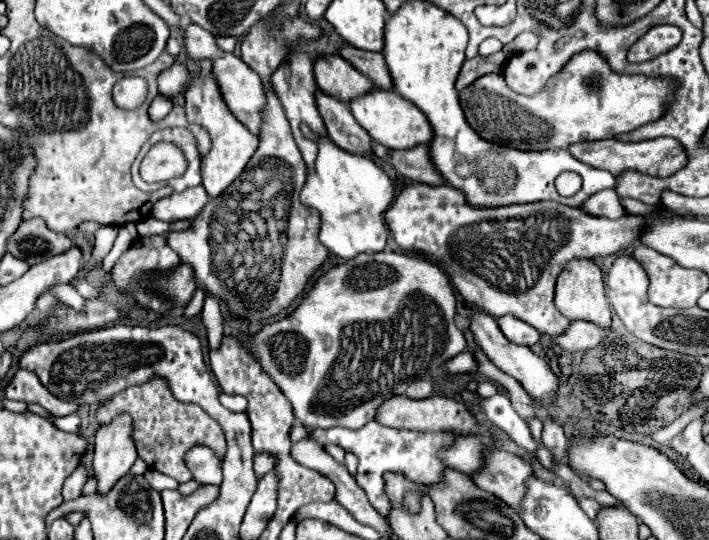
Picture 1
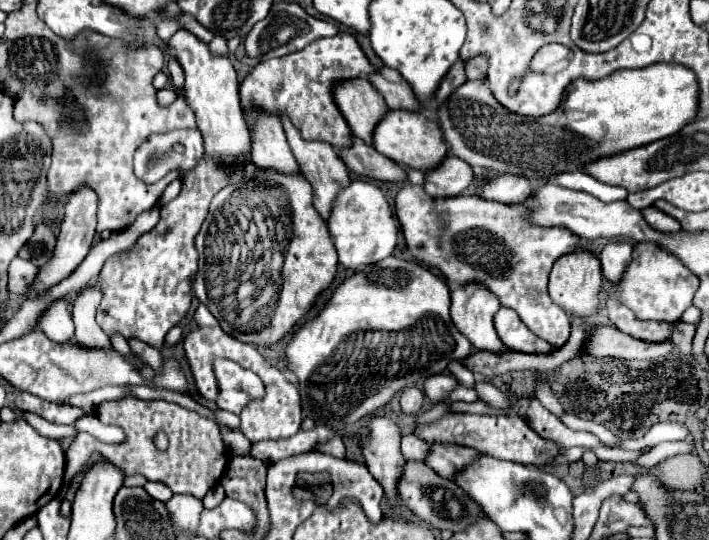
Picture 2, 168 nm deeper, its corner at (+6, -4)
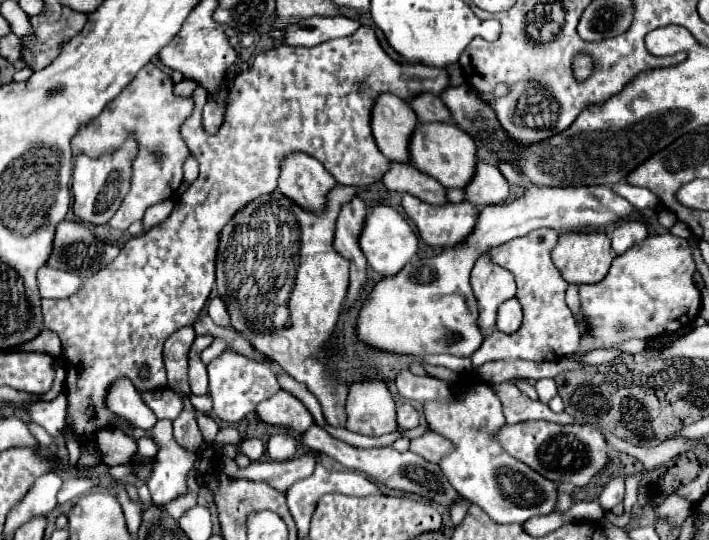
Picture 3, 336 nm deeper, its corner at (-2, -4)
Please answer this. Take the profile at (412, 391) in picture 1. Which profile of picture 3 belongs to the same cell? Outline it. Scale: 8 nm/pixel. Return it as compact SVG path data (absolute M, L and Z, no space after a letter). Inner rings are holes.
M403 403L397 407L397 423L401 429L413 429L419 425L419 411L409 405L409 403Z

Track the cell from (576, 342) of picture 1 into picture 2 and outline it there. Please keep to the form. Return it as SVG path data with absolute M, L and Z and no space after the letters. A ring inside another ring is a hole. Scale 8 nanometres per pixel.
M597 327L587 339L587 353L595 357L619 357L619 359L657 359L659 355L669 355L675 349L673 341L647 343L629 337L617 329Z

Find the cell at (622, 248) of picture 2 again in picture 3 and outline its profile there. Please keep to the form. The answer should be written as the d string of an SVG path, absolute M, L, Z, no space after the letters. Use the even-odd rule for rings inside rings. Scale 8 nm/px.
M629 219L629 221L621 221L615 231L613 231L613 239L611 239L611 247L615 251L615 255L623 255L623 251L629 251L635 243L643 241L647 237L647 225L643 219Z

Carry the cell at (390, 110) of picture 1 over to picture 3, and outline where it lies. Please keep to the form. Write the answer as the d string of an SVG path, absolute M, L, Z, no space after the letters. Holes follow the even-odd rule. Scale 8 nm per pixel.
M419 123L409 139L409 159L419 171L437 179L443 187L455 189L463 189L471 181L477 163L473 139L453 123Z

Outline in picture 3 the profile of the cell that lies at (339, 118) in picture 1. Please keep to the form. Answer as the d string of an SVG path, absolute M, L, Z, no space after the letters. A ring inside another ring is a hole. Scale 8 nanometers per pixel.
M389 163L389 171L383 175L383 185L391 191L411 193L433 205L447 203L445 187L439 185L433 177L421 173L411 163Z

